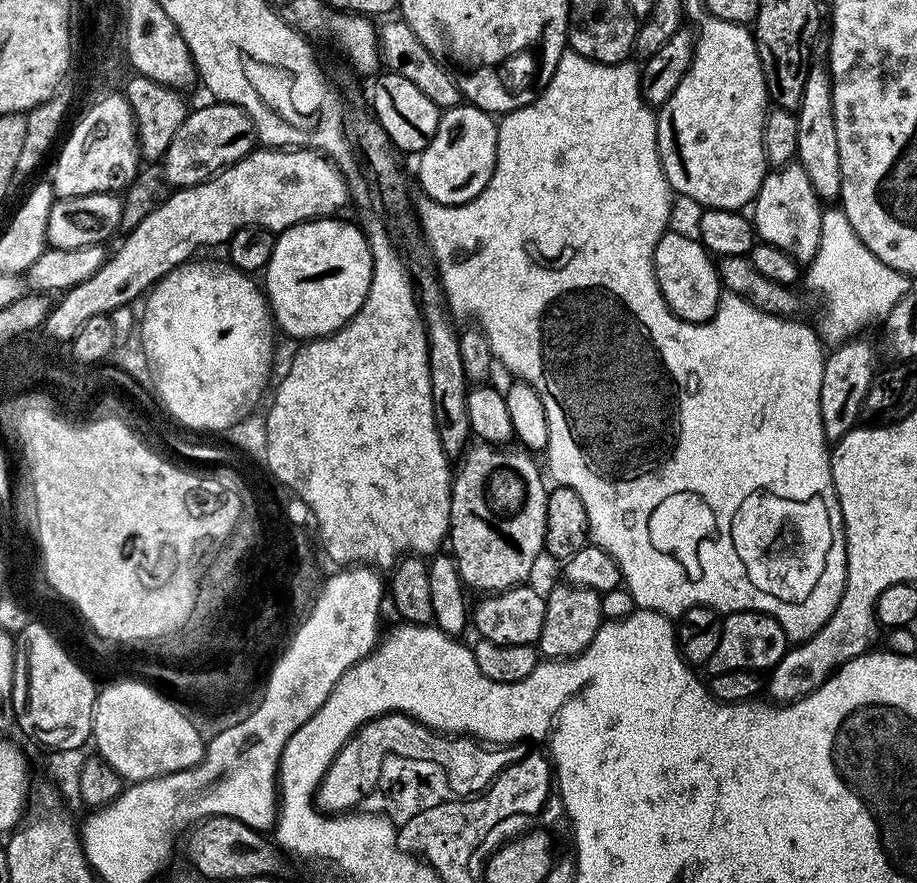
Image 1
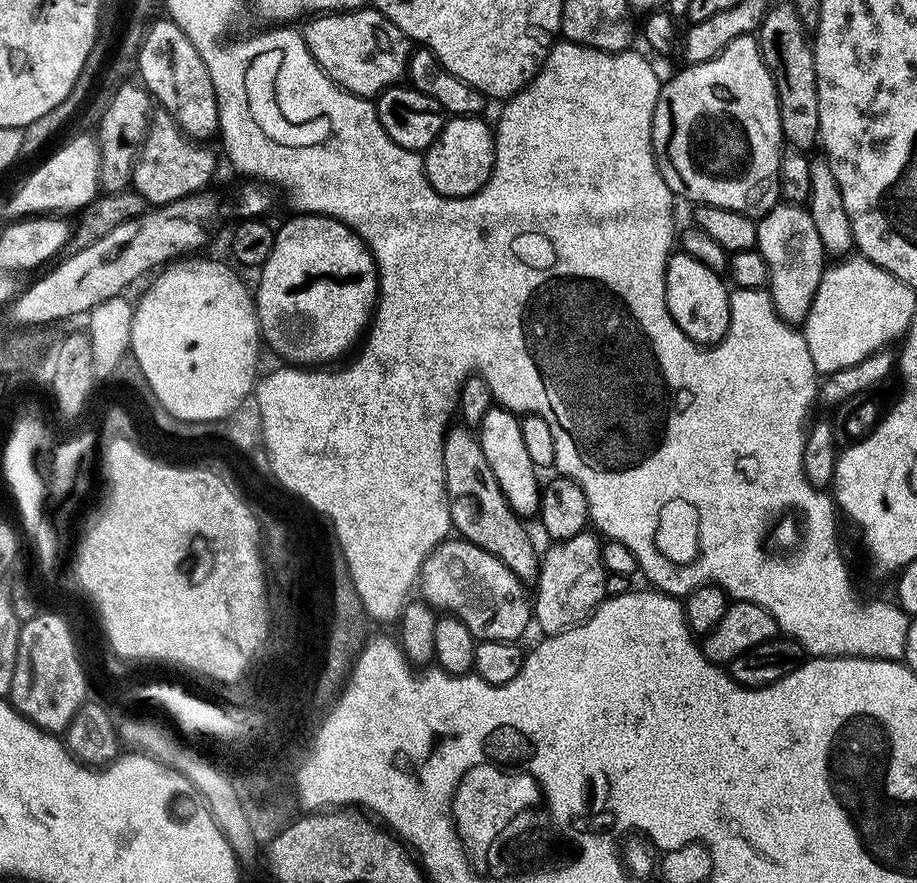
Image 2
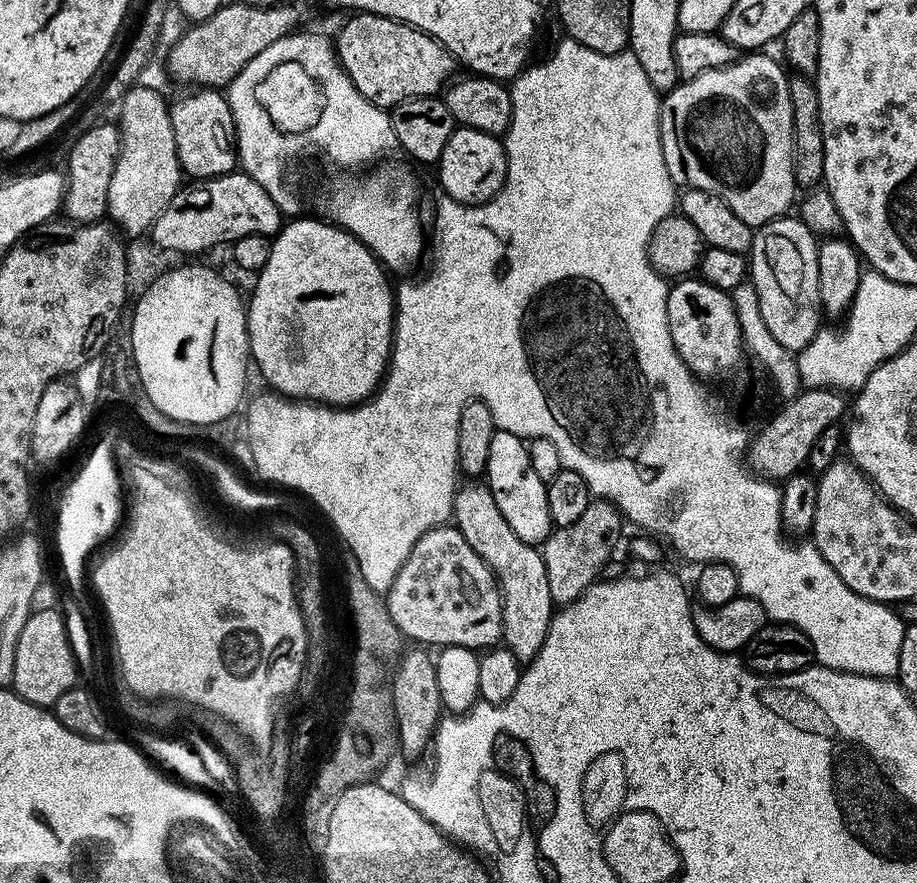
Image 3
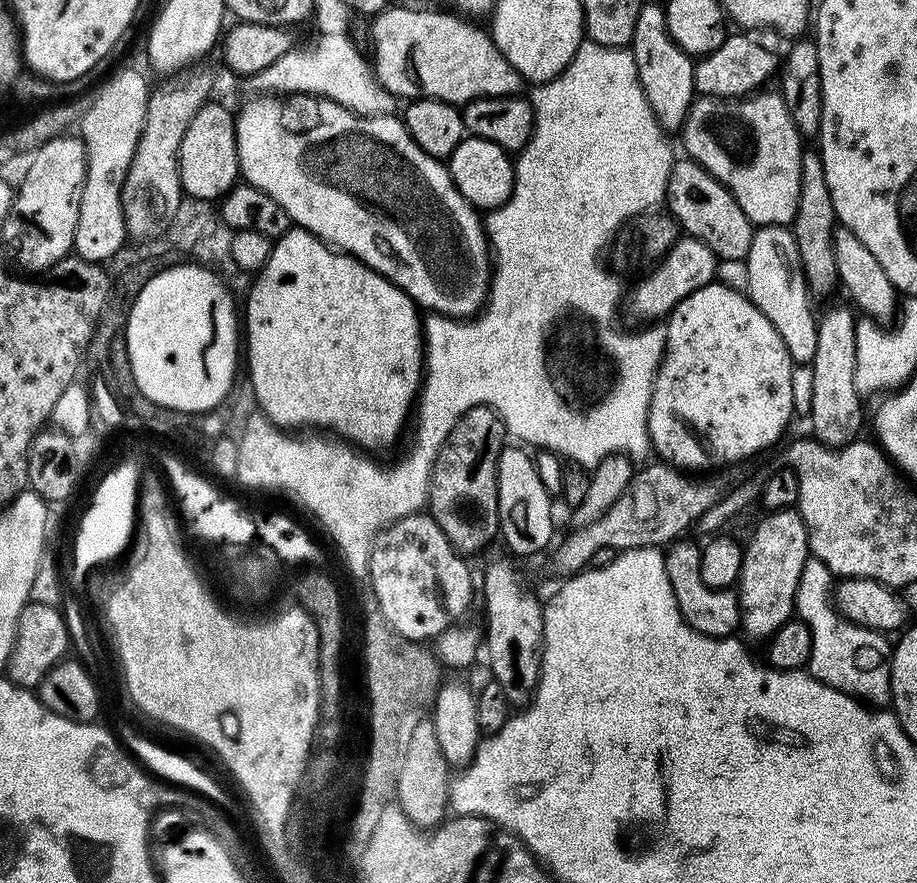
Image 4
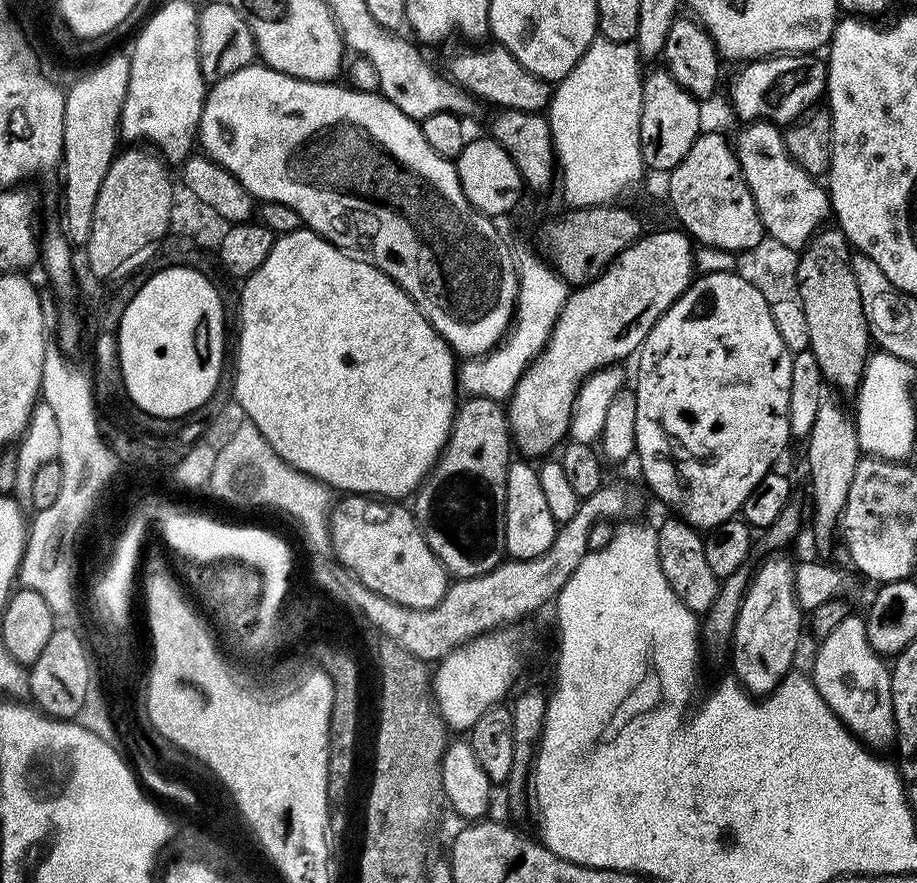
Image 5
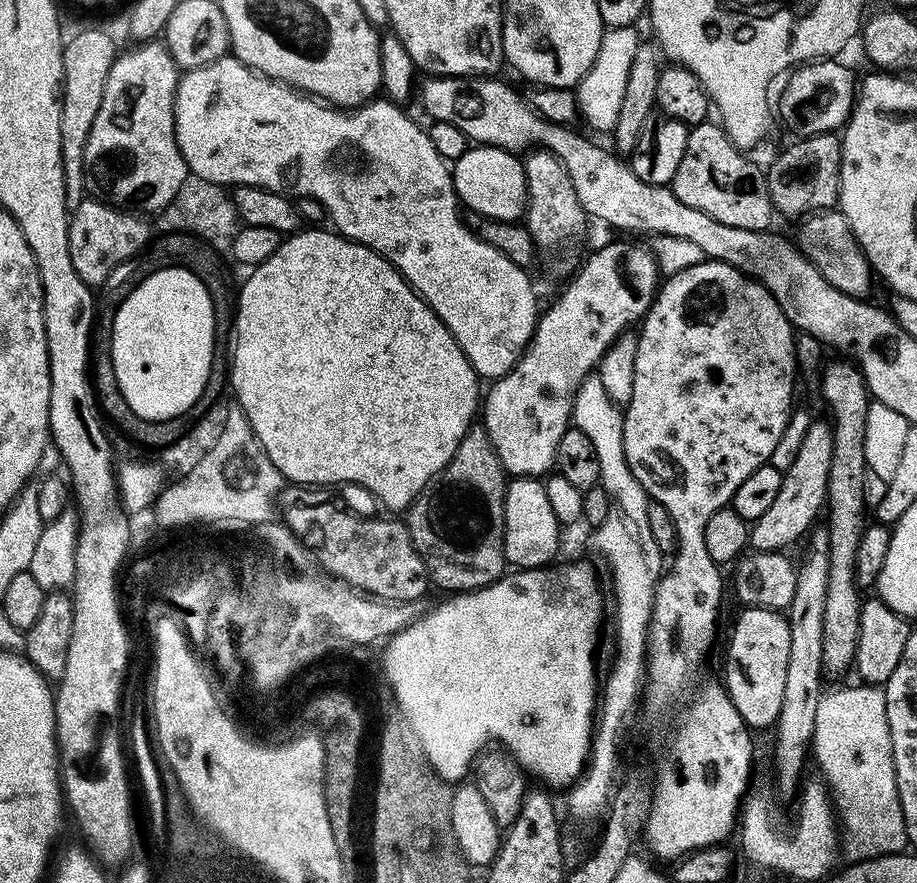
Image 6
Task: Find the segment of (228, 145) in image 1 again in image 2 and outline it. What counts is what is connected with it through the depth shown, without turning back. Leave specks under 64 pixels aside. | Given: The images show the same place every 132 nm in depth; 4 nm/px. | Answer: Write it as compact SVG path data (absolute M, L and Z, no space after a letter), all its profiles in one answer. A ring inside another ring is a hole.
M163 110L157 111L148 126L148 138L134 161L131 187L140 192L142 198L152 206L163 206L182 199L184 196L207 189L212 175L216 172L216 156L207 148L208 146L207 143L194 140L183 132L170 113Z

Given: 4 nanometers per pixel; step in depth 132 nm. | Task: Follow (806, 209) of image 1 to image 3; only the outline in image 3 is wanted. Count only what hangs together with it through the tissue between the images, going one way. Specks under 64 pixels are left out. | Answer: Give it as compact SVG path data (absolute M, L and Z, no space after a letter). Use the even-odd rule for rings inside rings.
M792 214L761 224L752 237L750 283L756 287L756 301L770 334L774 334L774 339L786 346L788 352L801 352L822 327L818 298L818 237Z

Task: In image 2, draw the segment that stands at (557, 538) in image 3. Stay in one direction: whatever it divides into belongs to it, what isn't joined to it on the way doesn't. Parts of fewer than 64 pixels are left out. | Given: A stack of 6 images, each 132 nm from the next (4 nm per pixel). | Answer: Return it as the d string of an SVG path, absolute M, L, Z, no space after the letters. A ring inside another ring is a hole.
M585 530L574 538L551 543L541 557L535 585L537 592L534 592L532 601L533 617L543 635L556 635L582 623L606 598L605 582L608 575L601 560L601 543L601 537L595 531Z

